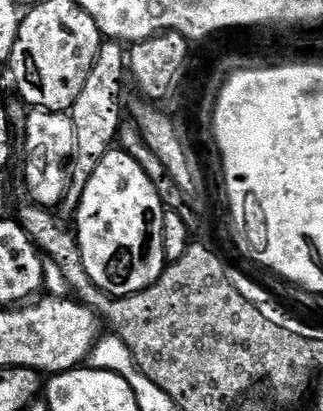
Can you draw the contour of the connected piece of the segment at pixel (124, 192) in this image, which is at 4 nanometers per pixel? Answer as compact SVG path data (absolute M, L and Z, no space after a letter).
M118 151L105 152L91 167L94 169L89 169L84 194L76 213L76 235L88 278L92 278L92 282L96 282L96 286L100 286L100 290L104 290L109 296L136 294L152 286L152 282L160 278L168 263L164 246L167 205L162 205L162 196L158 193L153 178L146 173L145 166L136 157Z

